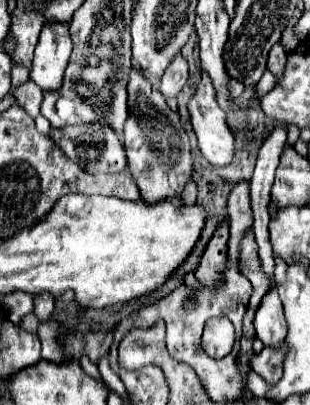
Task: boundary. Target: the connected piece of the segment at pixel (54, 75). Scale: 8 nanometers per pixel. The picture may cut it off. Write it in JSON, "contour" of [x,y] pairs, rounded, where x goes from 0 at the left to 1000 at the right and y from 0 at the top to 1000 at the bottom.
{"contour":[[[152,57],[113,116],[100,195],[139,220],[190,220],[203,175],[229,136],[229,86],[216,57]]]}

